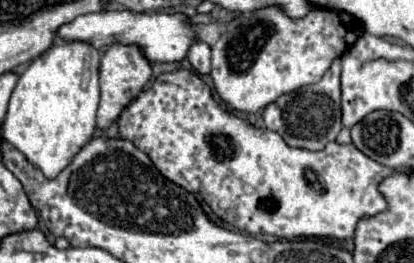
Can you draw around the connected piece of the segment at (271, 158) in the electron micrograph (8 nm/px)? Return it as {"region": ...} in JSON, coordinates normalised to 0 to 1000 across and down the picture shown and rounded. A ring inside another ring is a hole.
{"region":[[[452,259],[384,281],[370,327],[341,350],[292,426],[283,471],[292,525],[316,532],[345,570],[399,677],[452,730],[486,745],[529,829],[606,897],[659,890],[698,913],[722,897],[780,897],[838,913],[853,905],[853,875],[872,829],[935,798],[935,768],[911,730],[911,700],[949,654],[944,639],[886,601],[853,548],[824,555],[800,540],[775,578],[698,563],[669,502],[616,487],[563,426],[534,411],[514,380],[510,335]]]}

